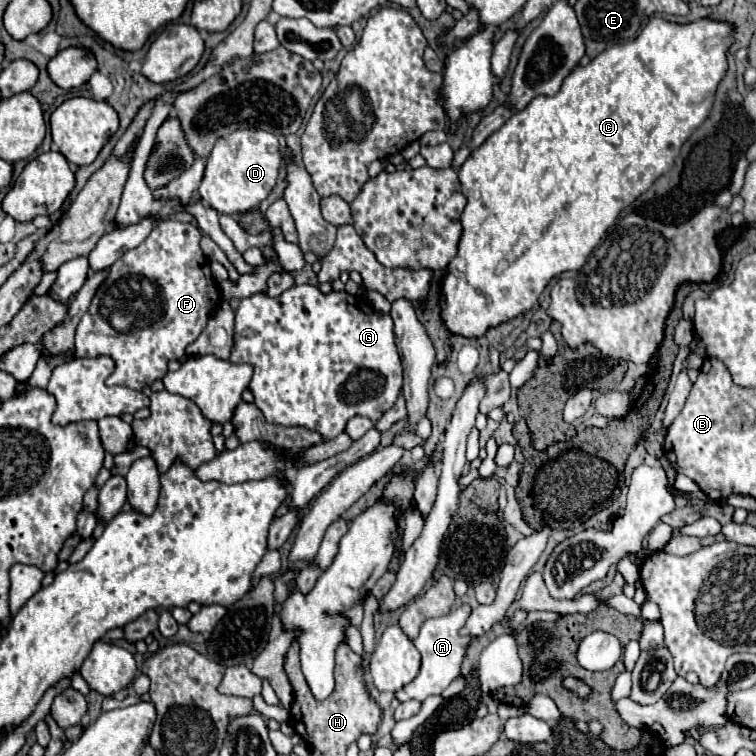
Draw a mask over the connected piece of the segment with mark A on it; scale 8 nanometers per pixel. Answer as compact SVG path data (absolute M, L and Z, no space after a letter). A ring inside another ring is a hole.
M460 605L456 607L454 611L450 611L448 615L444 617L438 617L438 619L428 619L422 627L420 627L420 635L414 639L414 645L418 647L418 651L422 653L422 667L420 667L420 673L418 677L408 683L404 689L400 689L396 693L396 699L398 701L410 701L410 699L418 699L418 701L424 701L426 697L430 695L440 695L458 675L460 675L460 665L462 665L462 659L466 657L468 653L468 647L472 643L472 637L470 635L462 635L462 627L466 625L466 619L470 617L472 613L472 607L470 605Z

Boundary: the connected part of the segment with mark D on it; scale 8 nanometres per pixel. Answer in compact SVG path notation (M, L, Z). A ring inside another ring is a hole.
M238 129L214 143L200 183L200 197L218 213L240 215L258 207L276 185L282 163L282 151L276 135L262 129Z

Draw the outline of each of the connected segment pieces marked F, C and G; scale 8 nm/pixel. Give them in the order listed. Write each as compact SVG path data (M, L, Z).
M164 219L156 223L154 231L136 247L126 251L110 269L110 279L104 281L90 309L78 323L74 351L78 357L100 357L110 355L116 361L114 373L108 377L106 385L126 385L132 389L142 389L162 379L168 373L168 363L180 359L184 349L198 339L208 323L208 315L220 303L220 291L210 273L210 261L200 249L200 229L192 223L182 223L178 219Z
M652 17L636 39L608 45L586 67L576 67L564 79L556 95L534 97L534 101L530 101L522 111L514 113L498 131L494 131L478 149L472 151L472 155L466 159L466 163L458 171L462 193L468 199L462 211L462 219L460 219L464 233L460 237L456 257L448 263L448 275L442 281L442 293L446 295L446 301L442 303L442 319L452 333L458 333L464 337L480 337L490 327L496 327L508 319L518 317L520 313L530 311L552 277L558 277L564 271L582 269L588 255L601 243L614 225L616 217L620 215L620 211L626 209L632 201L636 201L646 189L650 189L650 185L658 177L662 177L662 173L668 173L672 169L674 159L678 157L680 147L686 141L686 137L690 137L690 133L694 133L694 129L698 129L698 125L702 125L702 121L706 121L706 117L710 115L718 83L728 71L726 51L730 49L732 43L734 43L734 23L730 21L704 17L704 19L680 25L680 23L660 19L660 17Z
M294 285L274 299L266 295L250 295L242 299L236 309L234 331L236 335L230 361L254 365L250 391L254 393L254 403L268 423L284 427L302 425L310 431L318 431L326 439L334 439L344 431L346 421L354 415L378 421L402 393L402 365L396 349L394 321L390 315L378 313L364 301L364 297L356 297L346 291L324 295L314 285Z

